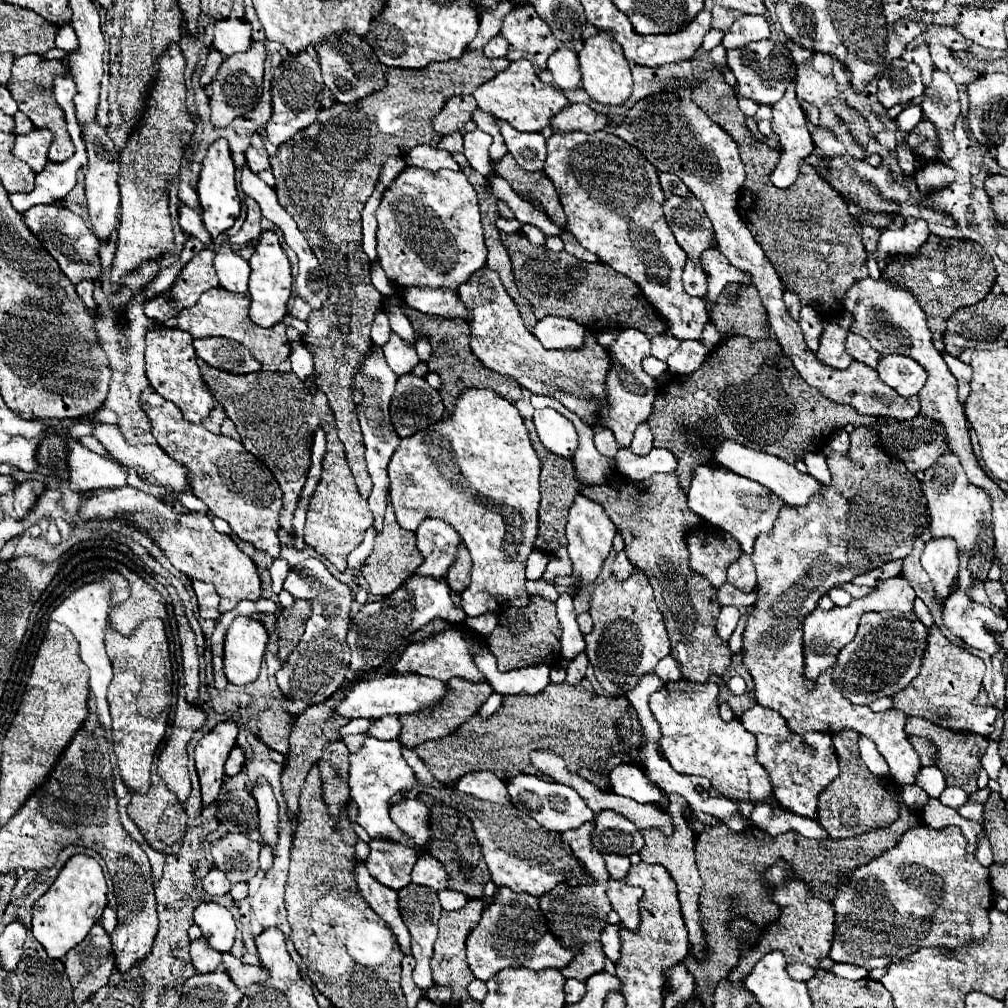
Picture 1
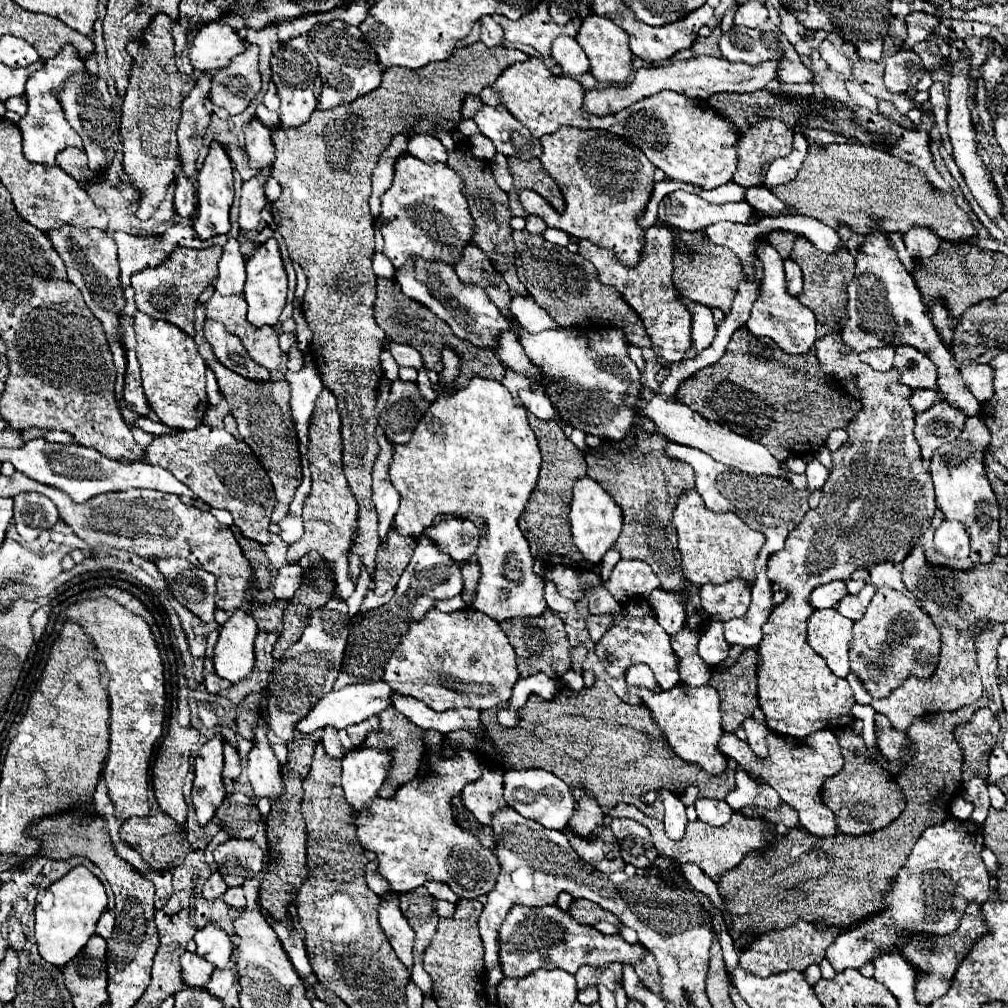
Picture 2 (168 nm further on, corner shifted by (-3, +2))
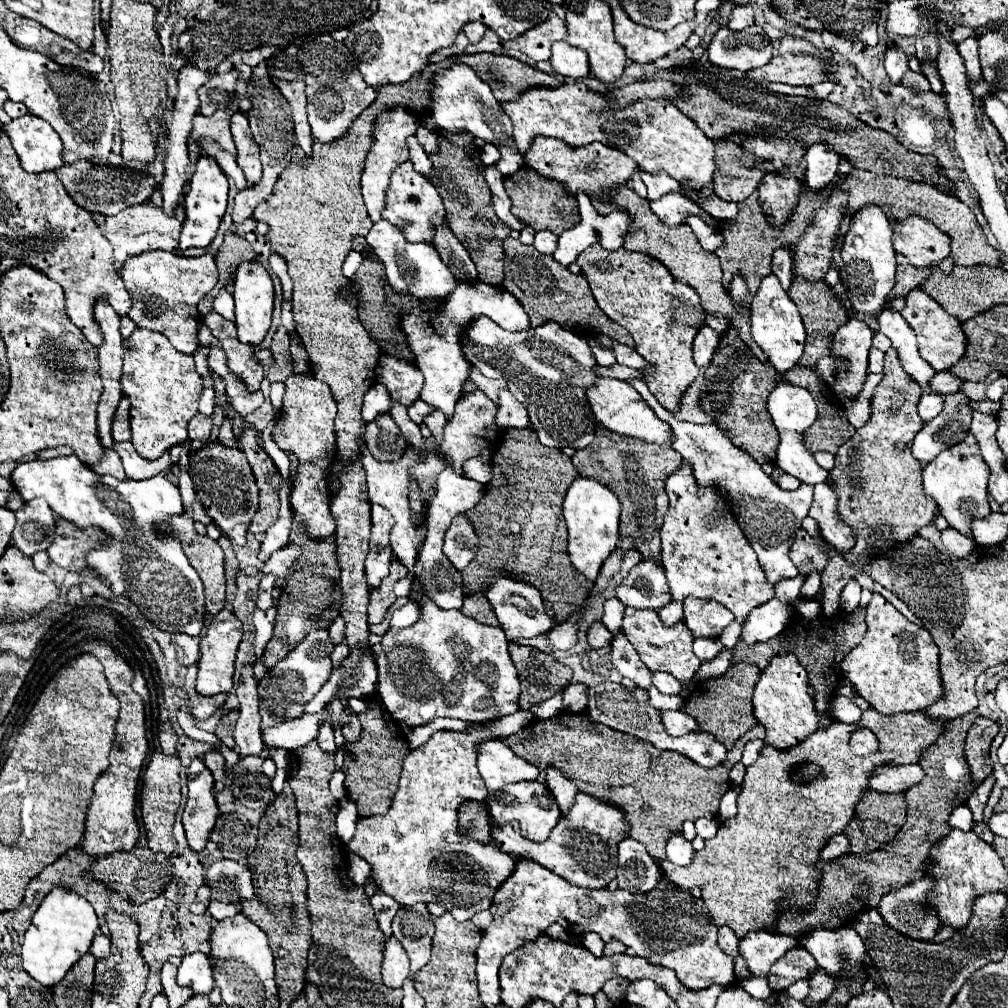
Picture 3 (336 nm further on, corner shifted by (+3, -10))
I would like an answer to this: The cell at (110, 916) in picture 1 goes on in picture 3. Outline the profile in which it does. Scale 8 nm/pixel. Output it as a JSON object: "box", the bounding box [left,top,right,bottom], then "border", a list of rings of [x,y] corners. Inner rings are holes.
{"box":[90,934,110,958],"border":[[[96,934],[92,940],[92,948],[90,954],[96,958],[104,958],[110,954],[110,938],[106,934]]]}

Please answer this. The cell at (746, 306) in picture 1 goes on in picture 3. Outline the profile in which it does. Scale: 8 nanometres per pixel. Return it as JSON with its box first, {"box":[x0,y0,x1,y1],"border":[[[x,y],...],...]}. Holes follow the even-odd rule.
{"box":[592,186,768,362],"border":[[[620,186],[620,188],[616,190],[616,194],[614,194],[614,198],[612,198],[610,204],[602,204],[602,202],[598,202],[598,200],[592,200],[592,204],[594,204],[596,212],[602,214],[602,216],[610,214],[612,208],[622,208],[622,210],[626,210],[626,212],[632,216],[634,222],[632,222],[630,234],[628,234],[628,238],[626,238],[626,242],[624,242],[624,248],[626,248],[626,250],[632,250],[632,252],[642,252],[642,254],[648,254],[648,256],[660,260],[660,262],[670,270],[670,274],[672,274],[676,280],[680,280],[680,282],[684,282],[684,284],[688,284],[688,286],[692,286],[692,288],[696,290],[696,294],[698,294],[700,300],[702,300],[702,308],[704,308],[706,314],[718,314],[718,316],[728,318],[728,326],[738,330],[740,338],[746,343],[754,356],[761,362],[768,361],[768,356],[756,342],[752,340],[750,320],[744,320],[742,316],[736,314],[736,310],[734,310],[734,306],[732,306],[732,300],[730,300],[730,294],[728,294],[728,292],[724,290],[724,286],[722,286],[720,258],[718,258],[714,252],[706,252],[706,250],[698,244],[698,240],[696,240],[692,228],[688,228],[688,224],[682,224],[682,226],[676,226],[676,228],[664,226],[664,224],[656,218],[656,214],[650,210],[648,200],[646,200],[646,198],[640,198],[640,196],[638,196],[634,190],[630,190],[628,186]]]}

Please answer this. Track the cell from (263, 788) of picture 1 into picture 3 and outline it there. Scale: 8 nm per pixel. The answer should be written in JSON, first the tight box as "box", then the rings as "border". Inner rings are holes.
{"box":[234,666,264,756],"border":[[[246,666],[242,670],[242,678],[236,688],[236,696],[240,700],[240,718],[236,722],[234,740],[238,744],[240,756],[260,756],[264,750],[260,736],[260,714],[258,714],[258,694],[256,694],[256,676],[254,668]]]}

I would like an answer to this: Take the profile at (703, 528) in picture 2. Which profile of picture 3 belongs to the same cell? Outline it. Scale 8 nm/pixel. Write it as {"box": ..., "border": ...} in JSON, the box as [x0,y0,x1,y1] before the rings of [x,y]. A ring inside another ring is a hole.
{"box":[658,462,774,650],"border":[[[684,462],[684,466],[666,480],[666,492],[670,498],[670,510],[664,518],[660,536],[664,560],[662,566],[666,570],[672,600],[666,604],[666,608],[658,610],[658,616],[666,626],[672,626],[684,618],[682,602],[688,594],[712,598],[724,604],[736,616],[736,622],[727,626],[720,635],[724,648],[732,650],[740,638],[741,624],[748,612],[768,602],[774,596],[774,586],[766,582],[756,552],[742,534],[726,500],[712,490],[700,492],[696,488],[692,466],[688,462]]]}

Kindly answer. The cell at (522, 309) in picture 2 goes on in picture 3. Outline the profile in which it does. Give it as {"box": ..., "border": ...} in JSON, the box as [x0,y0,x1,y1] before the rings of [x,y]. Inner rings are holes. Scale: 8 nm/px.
{"box":[402,282,530,418],"border":[[[460,282],[440,310],[430,310],[424,304],[420,304],[418,310],[406,312],[402,316],[402,330],[408,338],[408,346],[412,348],[416,356],[416,366],[420,368],[426,380],[420,398],[430,406],[440,408],[446,414],[446,418],[452,416],[462,392],[462,384],[468,380],[470,374],[470,364],[466,362],[460,350],[460,334],[480,314],[492,318],[498,326],[502,326],[508,332],[520,332],[530,328],[528,314],[512,294],[484,282],[474,286]]]}

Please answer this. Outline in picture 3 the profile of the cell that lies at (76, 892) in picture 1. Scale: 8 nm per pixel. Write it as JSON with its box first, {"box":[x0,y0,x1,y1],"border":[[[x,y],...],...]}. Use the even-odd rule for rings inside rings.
{"box":[22,888,98,986],"border":[[[54,888],[44,896],[38,906],[30,928],[26,930],[22,944],[22,966],[24,970],[44,986],[54,986],[60,982],[74,962],[84,956],[92,944],[92,938],[98,930],[98,916],[88,900],[66,888]]]}

